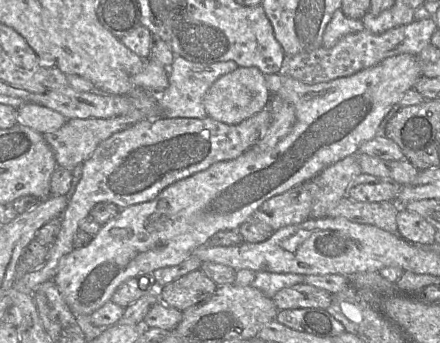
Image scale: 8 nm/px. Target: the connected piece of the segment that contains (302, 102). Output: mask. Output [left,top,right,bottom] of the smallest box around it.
[54,54,420,315]

